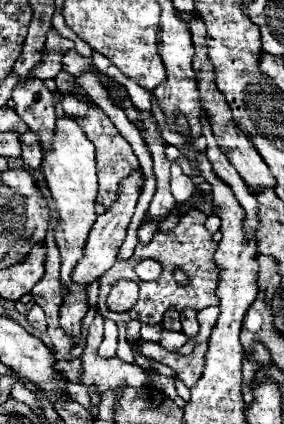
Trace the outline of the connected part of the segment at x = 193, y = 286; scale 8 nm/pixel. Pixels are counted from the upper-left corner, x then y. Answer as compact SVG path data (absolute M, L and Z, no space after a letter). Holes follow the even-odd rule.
M191 210L187 216L183 216L179 220L179 224L169 230L169 232L157 232L151 240L151 244L139 244L135 248L135 254L125 260L125 262L119 262L119 270L109 270L105 272L105 276L99 278L99 310L101 310L101 316L103 318L111 319L117 324L128 324L131 320L137 318L141 323L147 324L161 324L163 322L163 316L169 308L175 308L177 312L183 312L185 308L191 308L191 310L203 310L207 306L217 306L219 300L217 300L217 294L215 294L215 288L217 288L217 280L219 280L219 270L215 268L213 264L213 254L217 250L217 242L213 242L211 238L211 232L207 230L205 232L205 220L203 220L203 212L199 210ZM145 258L153 258L157 260L161 266L163 266L163 272L161 272L161 278L155 280L155 282L143 282L137 278L137 274L131 268L131 264L135 262L141 262ZM181 268L185 270L185 274L189 276L189 284L183 286L179 282L175 282L173 278L173 272ZM121 278L131 278L137 282L139 286L139 300L137 304L131 308L129 312L117 313L108 309L107 296L111 292L111 286L117 284Z

